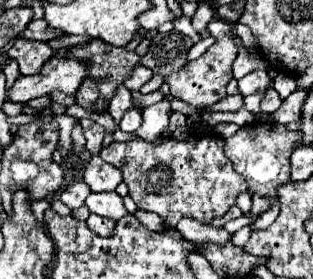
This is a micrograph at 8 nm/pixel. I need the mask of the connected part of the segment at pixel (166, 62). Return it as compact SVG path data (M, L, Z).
M175 29L169 33L157 33L151 41L149 51L141 59L141 65L163 77L177 73L181 67L187 65L187 53L191 47L193 41Z

